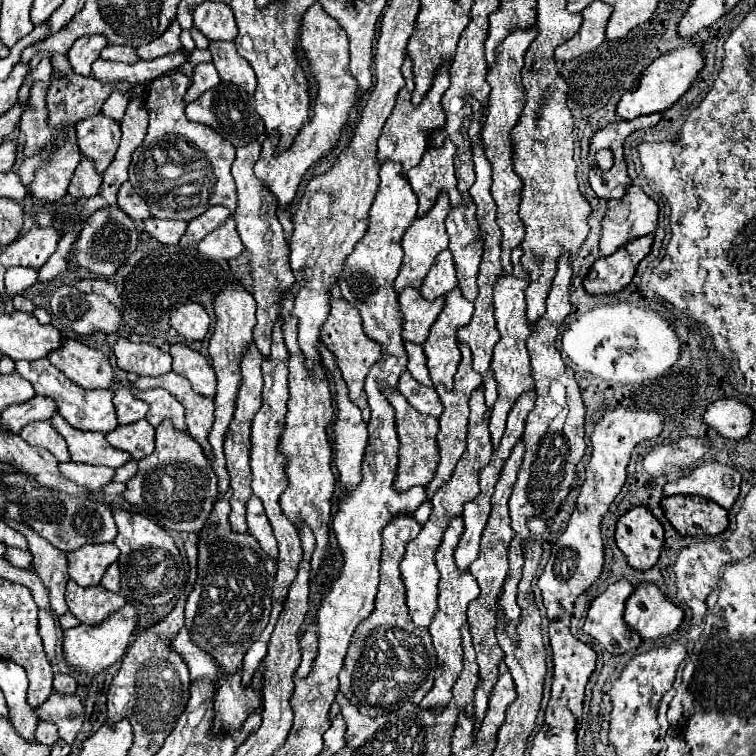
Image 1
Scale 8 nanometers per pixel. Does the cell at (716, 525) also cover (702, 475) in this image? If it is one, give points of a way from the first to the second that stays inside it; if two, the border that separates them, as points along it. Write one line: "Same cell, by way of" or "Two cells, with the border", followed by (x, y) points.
Two cells, with the border (663, 496), (698, 496), (707, 500), (712, 500), (713, 502), (715, 502), (715, 504), (718, 504), (721, 508), (724, 508), (728, 511)

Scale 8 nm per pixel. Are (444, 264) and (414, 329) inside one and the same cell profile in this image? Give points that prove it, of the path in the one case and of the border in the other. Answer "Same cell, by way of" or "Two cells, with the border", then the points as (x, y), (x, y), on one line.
Two cells, with the border (419, 290), (421, 296), (430, 301), (445, 296)

